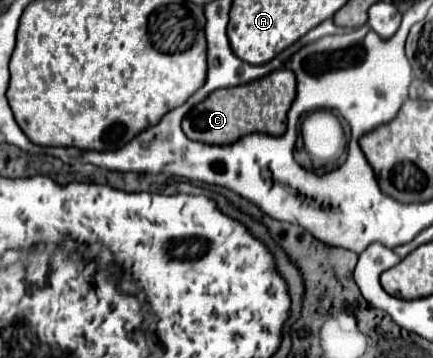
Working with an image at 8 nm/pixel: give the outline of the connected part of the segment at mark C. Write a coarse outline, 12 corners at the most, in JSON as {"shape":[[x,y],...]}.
{"shape":[[293,71],[213,91],[185,115],[189,139],[283,135]]}

